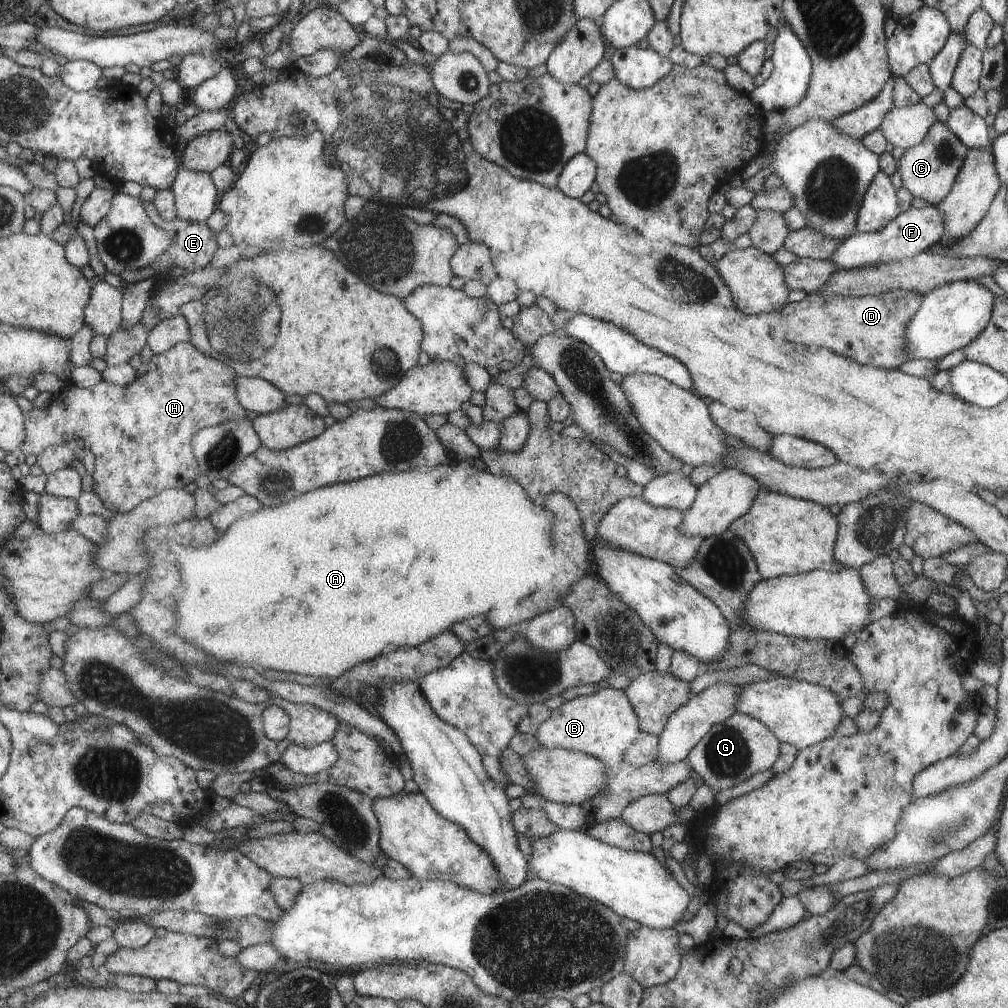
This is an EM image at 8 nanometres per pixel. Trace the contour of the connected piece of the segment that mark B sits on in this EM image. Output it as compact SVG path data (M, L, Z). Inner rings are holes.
M606 688L590 695L578 696L569 702L564 701L562 706L552 710L551 718L541 725L536 738L540 746L551 749L560 747L588 753L598 757L604 764L610 766L611 764L618 764L624 761L625 753L628 752L637 737L640 736L640 732L642 730L639 717L631 701L628 700L625 690Z

